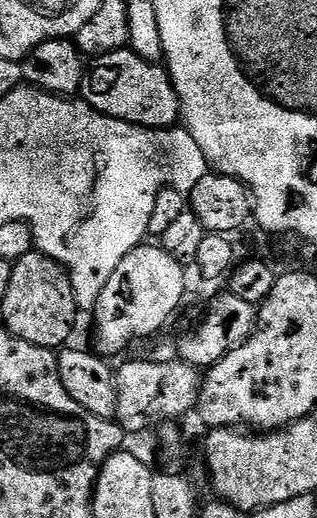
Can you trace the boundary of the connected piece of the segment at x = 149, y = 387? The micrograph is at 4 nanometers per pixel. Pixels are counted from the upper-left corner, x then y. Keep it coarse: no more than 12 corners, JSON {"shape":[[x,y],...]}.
{"shape":[[136,358],[114,370],[115,423],[140,434],[196,410],[189,362]]}

